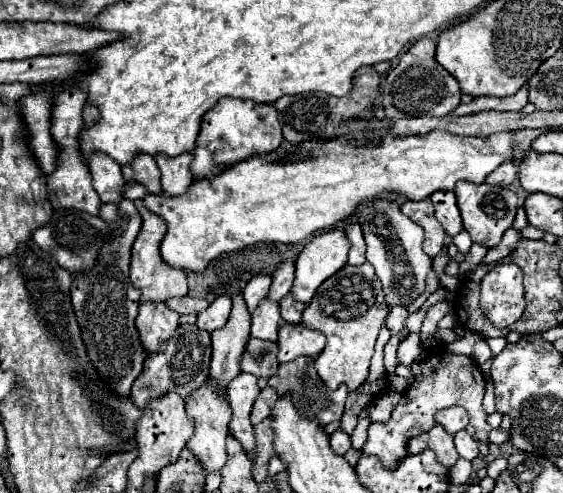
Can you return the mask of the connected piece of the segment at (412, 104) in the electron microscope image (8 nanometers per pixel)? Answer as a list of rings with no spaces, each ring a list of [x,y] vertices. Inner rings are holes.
[[[423,37],[415,41],[399,59],[399,63],[387,73],[383,87],[383,107],[385,117],[403,119],[403,117],[423,117],[423,115],[449,115],[461,103],[461,89],[457,79],[443,69],[435,59],[433,37]]]

